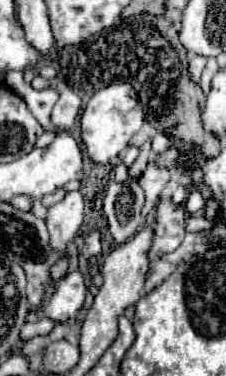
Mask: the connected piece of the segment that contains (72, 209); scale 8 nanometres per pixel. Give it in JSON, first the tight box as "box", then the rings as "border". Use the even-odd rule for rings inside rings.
{"box":[47,192,83,280],"border":[[[67,192],[63,200],[47,208],[47,230],[51,236],[51,248],[59,250],[61,260],[51,268],[51,278],[59,280],[67,274],[65,246],[75,238],[81,222],[83,222],[83,196],[81,192]]]}

